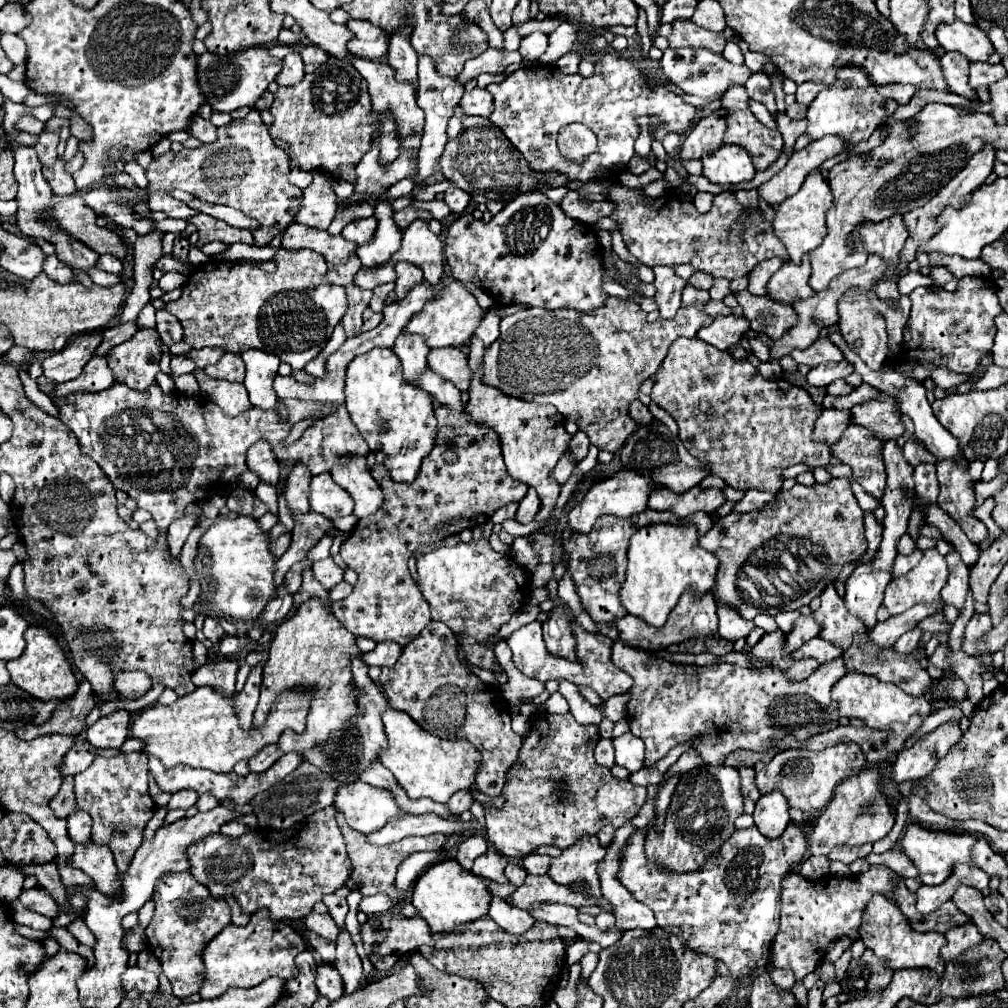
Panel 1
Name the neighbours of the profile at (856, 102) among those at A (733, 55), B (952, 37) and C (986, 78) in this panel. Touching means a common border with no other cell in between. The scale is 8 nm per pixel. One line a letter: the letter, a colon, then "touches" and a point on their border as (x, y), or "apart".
A: apart
B: apart
C: apart

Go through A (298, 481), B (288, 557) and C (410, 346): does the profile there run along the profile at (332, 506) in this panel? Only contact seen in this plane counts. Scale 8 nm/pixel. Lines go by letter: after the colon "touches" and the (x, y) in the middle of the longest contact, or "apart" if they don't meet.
A: touches (308, 494)
B: touches (321, 515)
C: apart

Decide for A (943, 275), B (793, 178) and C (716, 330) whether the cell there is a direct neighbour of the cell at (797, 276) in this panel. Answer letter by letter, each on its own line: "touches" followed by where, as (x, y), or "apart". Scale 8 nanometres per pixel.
A: apart
B: apart
C: apart

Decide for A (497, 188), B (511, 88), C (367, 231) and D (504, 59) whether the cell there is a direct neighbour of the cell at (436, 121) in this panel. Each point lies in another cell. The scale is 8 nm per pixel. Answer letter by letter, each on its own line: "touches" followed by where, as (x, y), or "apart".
A: touches (443, 151)
B: apart
C: apart
D: touches (459, 80)

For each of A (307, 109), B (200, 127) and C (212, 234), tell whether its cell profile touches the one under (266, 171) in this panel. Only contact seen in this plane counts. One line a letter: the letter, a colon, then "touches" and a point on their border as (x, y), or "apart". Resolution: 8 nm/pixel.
A: touches (269, 133)
B: touches (214, 141)
C: touches (252, 236)

